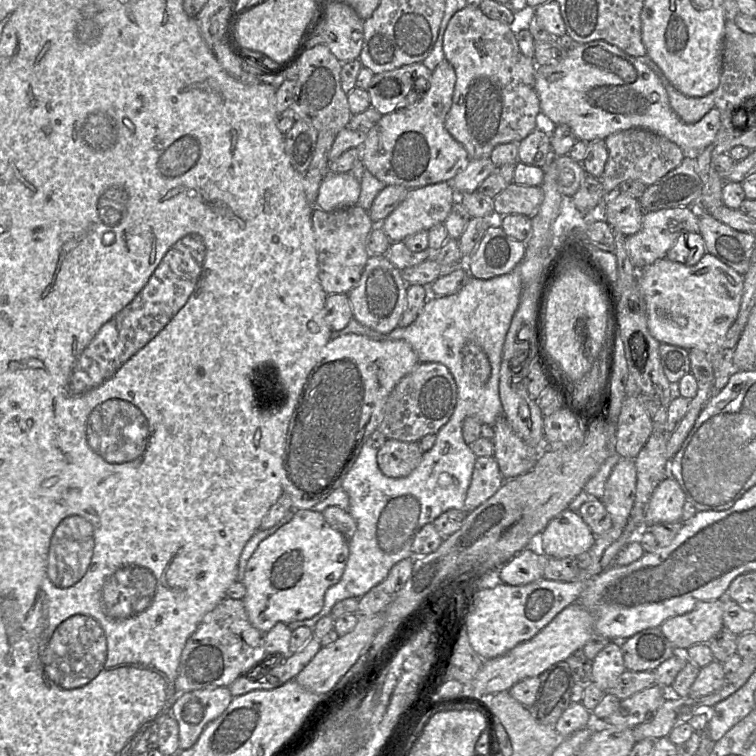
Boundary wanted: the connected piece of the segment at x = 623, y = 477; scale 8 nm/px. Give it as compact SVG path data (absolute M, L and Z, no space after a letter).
M621 457L612 468L600 499L610 514L613 527L624 528L626 526L635 501L636 482L634 460Z

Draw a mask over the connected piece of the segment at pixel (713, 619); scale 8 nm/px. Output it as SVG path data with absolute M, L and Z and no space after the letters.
M724 599L701 601L686 614L667 619L660 629L674 648L708 643L723 629Z

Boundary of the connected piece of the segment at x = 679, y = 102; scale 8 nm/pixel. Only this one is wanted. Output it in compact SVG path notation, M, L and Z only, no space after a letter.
M665 77L661 78L667 90L672 109L685 123L698 122L705 114L715 107L714 93L701 97L691 97L678 91Z

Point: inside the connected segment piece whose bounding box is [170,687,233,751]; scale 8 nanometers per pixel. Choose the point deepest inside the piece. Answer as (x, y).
(193, 710)

